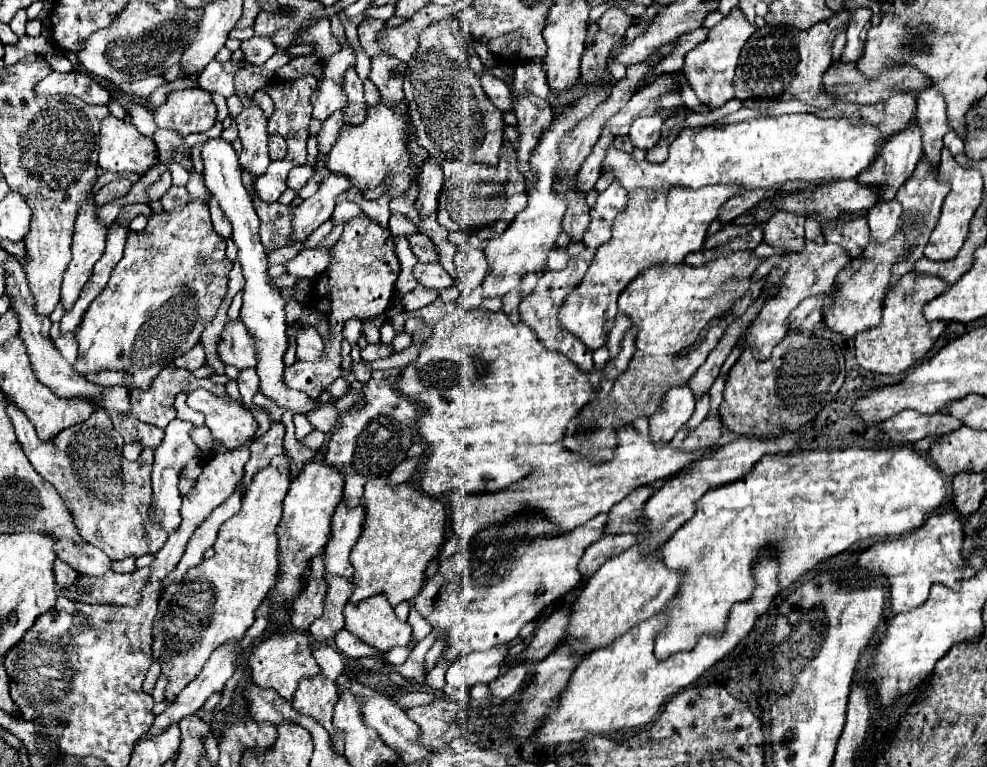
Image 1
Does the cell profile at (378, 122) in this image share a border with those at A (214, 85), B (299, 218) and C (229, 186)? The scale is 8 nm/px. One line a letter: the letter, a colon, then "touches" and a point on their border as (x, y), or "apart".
A: apart
B: touches (344, 176)
C: apart

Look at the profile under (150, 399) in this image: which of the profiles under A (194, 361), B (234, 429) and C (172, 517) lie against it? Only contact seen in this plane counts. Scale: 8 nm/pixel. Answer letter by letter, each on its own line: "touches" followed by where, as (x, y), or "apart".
A: touches (182, 368)
B: touches (209, 391)
C: touches (169, 422)

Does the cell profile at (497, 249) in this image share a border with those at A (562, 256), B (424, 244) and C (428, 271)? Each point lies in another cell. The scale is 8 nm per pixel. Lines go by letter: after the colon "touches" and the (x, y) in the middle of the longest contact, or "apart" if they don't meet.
A: touches (549, 254)
B: apart
C: apart

